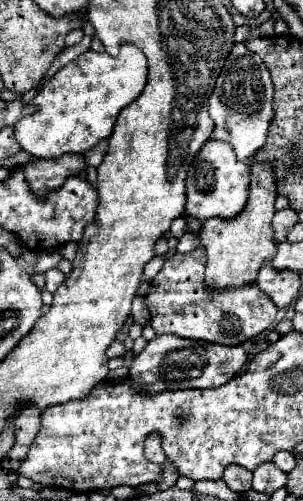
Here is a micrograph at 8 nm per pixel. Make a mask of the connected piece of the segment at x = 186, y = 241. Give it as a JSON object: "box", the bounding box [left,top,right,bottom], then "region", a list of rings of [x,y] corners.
{"box":[176,232,200,254],"region":[[[188,232],[179,239],[176,251],[180,254],[192,252],[200,246],[200,243],[200,237],[197,234]]]}

